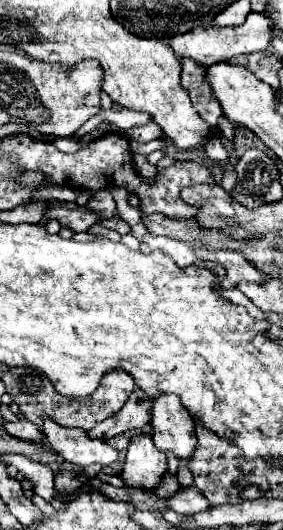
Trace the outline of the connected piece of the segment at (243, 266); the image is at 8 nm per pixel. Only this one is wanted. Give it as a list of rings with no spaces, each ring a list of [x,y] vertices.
[[[194,247],[194,251],[198,259],[220,263],[226,269],[226,279],[222,283],[224,289],[238,287],[240,281],[256,281],[256,283],[264,281],[264,275],[236,251],[208,251],[208,249],[204,251],[202,247]]]

